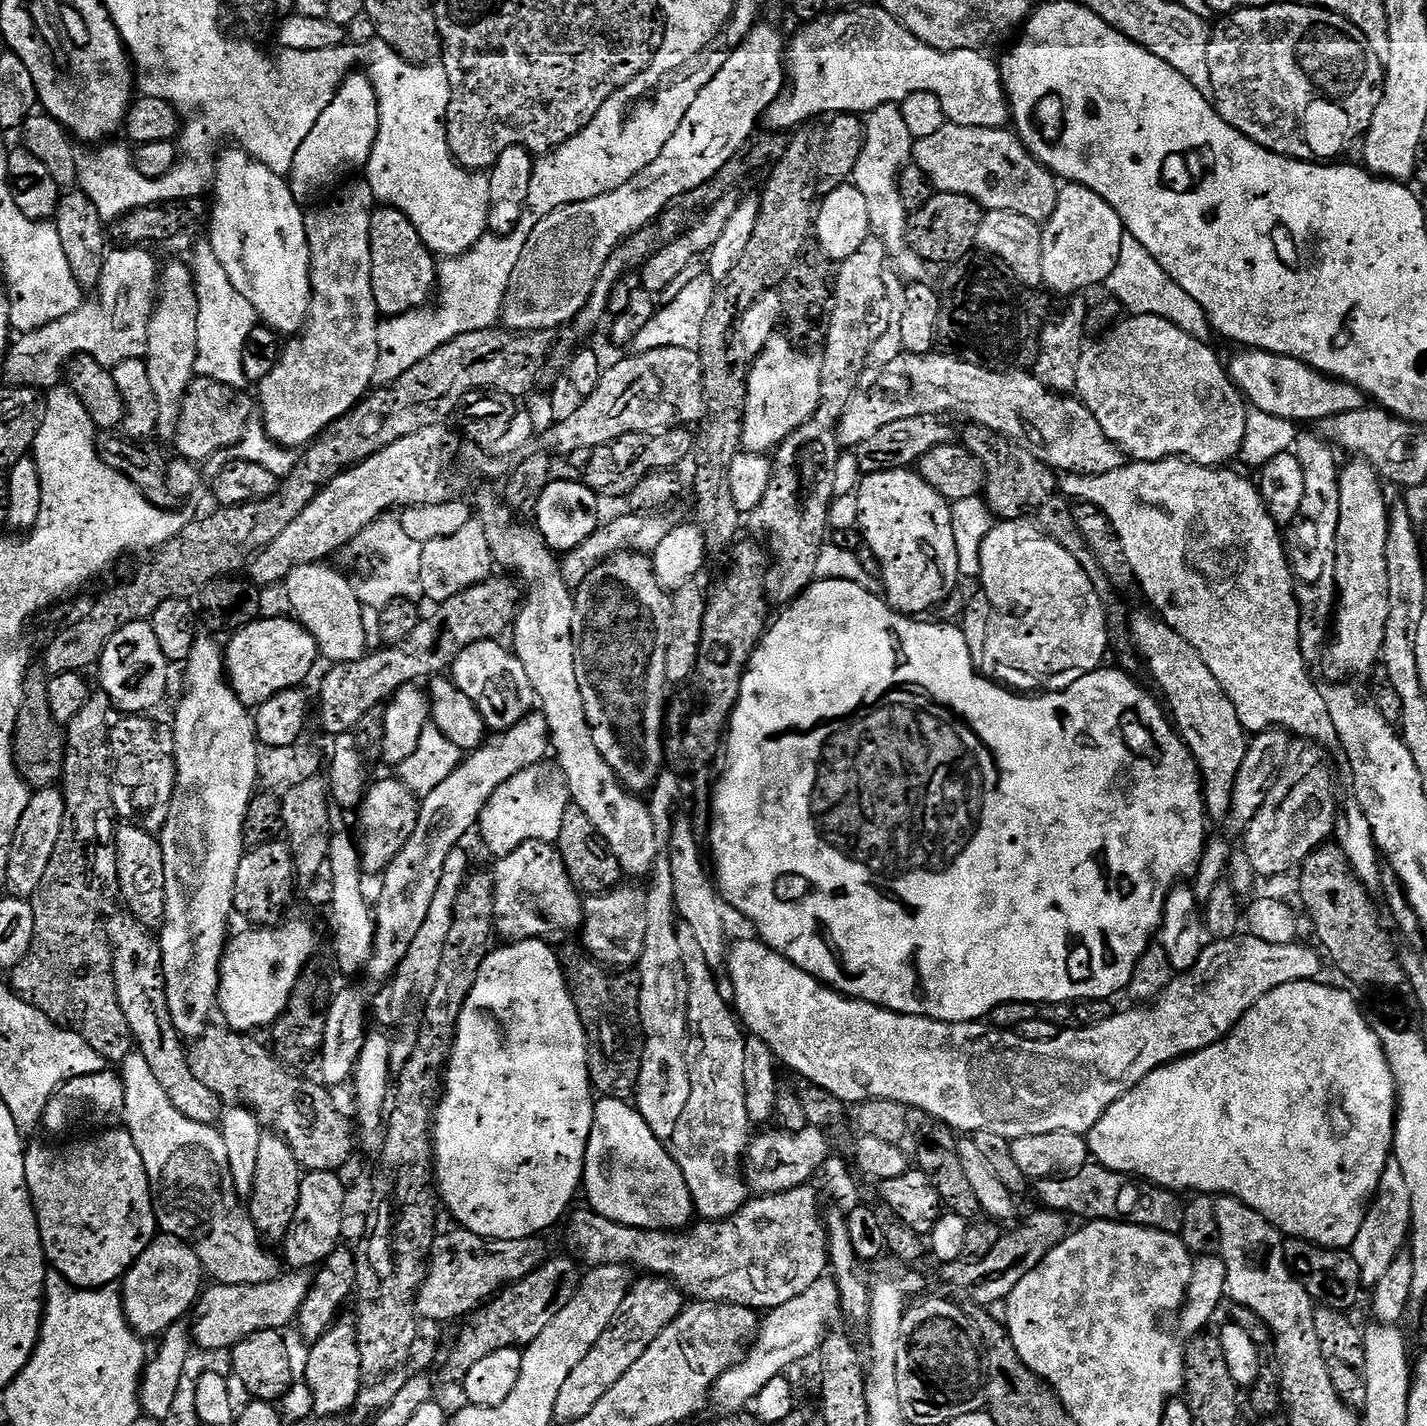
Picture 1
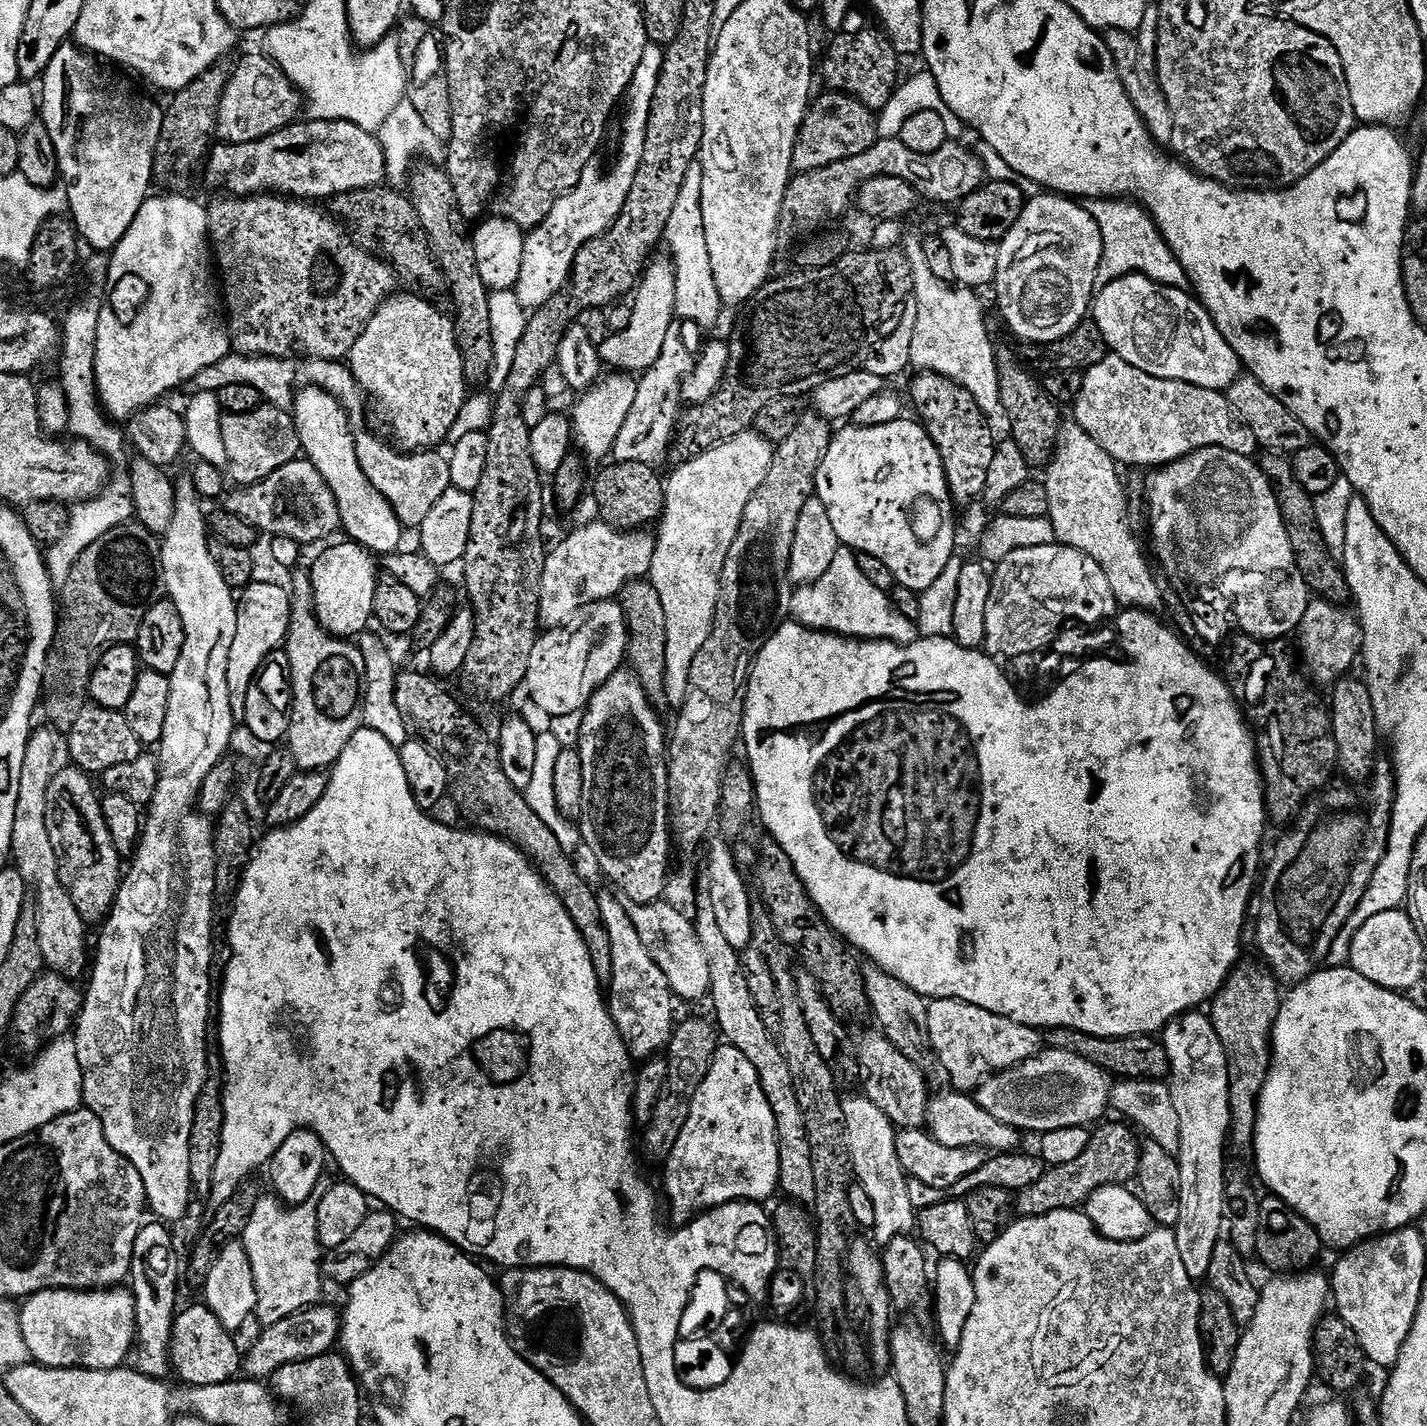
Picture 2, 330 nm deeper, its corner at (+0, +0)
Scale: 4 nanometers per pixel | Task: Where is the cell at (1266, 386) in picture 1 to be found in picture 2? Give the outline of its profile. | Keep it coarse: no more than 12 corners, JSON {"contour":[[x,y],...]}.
{"contour":[[1123,276],[1090,316],[1154,378],[1224,392],[1236,351],[1185,289]]}

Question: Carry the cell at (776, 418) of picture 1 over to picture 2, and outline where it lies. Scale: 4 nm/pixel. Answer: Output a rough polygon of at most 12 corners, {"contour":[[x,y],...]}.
{"contour":[[749,430],[667,477],[650,581],[683,708],[774,445]]}

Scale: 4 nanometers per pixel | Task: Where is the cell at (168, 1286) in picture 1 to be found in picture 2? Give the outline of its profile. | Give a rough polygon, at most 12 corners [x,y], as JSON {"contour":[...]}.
{"contour":[[124,1286],[36,1292],[20,1325],[46,1368],[118,1368],[137,1343]]}

